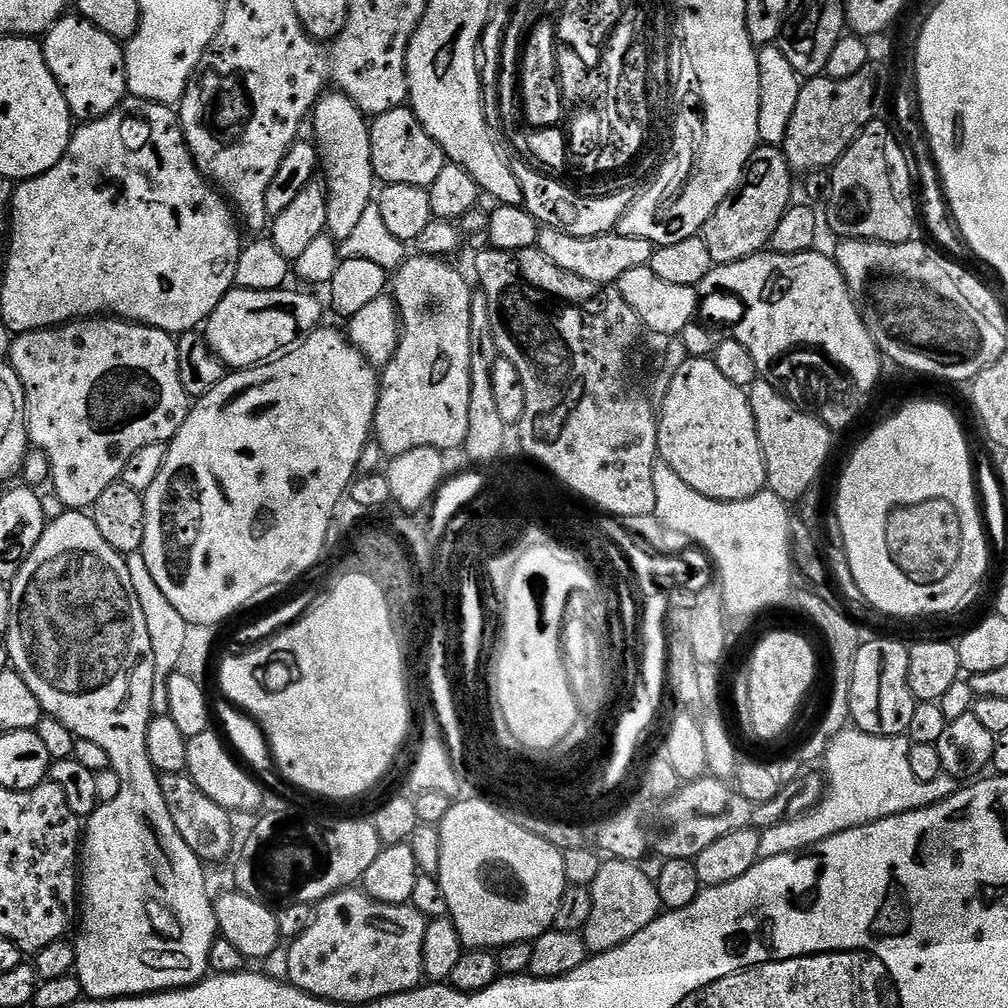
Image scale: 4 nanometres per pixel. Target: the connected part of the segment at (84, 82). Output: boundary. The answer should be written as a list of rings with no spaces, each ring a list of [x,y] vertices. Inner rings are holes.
[[[65,14],[43,37],[44,57],[77,121],[110,114],[128,96],[126,62],[121,41],[110,38],[79,14]]]

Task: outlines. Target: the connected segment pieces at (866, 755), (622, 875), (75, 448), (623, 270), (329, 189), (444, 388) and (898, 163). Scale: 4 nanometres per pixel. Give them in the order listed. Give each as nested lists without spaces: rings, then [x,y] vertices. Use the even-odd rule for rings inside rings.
[[[855,726],[838,733],[824,752],[822,772],[826,777],[826,791],[823,798],[805,816],[763,829],[758,846],[760,859],[810,850],[818,842],[834,838],[834,834],[929,808],[960,791],[961,781],[952,776],[942,774],[934,778],[934,782],[920,781],[910,771],[909,747],[909,741],[904,736],[875,736]]]
[[[608,858],[598,870],[598,878],[592,883],[592,901],[594,910],[590,910],[590,922],[586,922],[584,931],[585,946],[589,953],[605,952],[622,946],[638,930],[646,930],[650,922],[661,915],[662,905],[658,898],[655,879],[647,876],[639,863]]]
[[[85,318],[72,320],[69,324],[58,324],[55,328],[39,328],[33,332],[20,332],[12,341],[10,349],[12,369],[24,387],[24,405],[28,419],[28,438],[33,449],[46,454],[50,462],[50,488],[68,510],[88,510],[102,498],[102,493],[109,486],[117,483],[126,470],[126,462],[142,450],[142,446],[168,444],[178,434],[182,422],[186,422],[190,407],[190,397],[182,386],[178,374],[178,340],[173,333],[163,332],[145,324],[134,324],[130,320],[119,318]]]
[[[541,227],[537,234],[535,247],[540,249],[554,266],[561,267],[568,274],[578,274],[578,278],[586,278],[586,282],[615,286],[629,270],[649,267],[652,263],[654,245],[651,239],[643,234],[623,236],[620,230],[608,232],[600,237],[574,237],[561,229]]]
[[[325,93],[317,100],[310,113],[310,125],[312,124],[312,132],[316,135],[314,143],[316,152],[320,155],[319,171],[322,173],[324,190],[328,193],[326,232],[333,240],[341,242],[353,233],[368,204],[373,203],[378,181],[372,161],[372,129],[369,117],[347,95],[333,93]]]
[[[413,255],[405,259],[394,272],[396,281],[392,284],[390,295],[396,302],[396,310],[400,313],[400,344],[396,348],[394,358],[389,364],[383,365],[380,381],[380,397],[376,407],[376,423],[374,425],[374,440],[380,444],[385,457],[391,458],[401,456],[410,450],[419,448],[438,448],[449,450],[448,448],[463,449],[468,437],[468,427],[470,426],[470,386],[472,385],[472,294],[473,285],[468,285],[468,280],[455,268],[447,259],[439,256]]]
[[[880,118],[871,120],[831,169],[826,224],[837,232],[837,237],[846,240],[904,244],[917,235],[918,204],[912,201],[914,168],[911,163],[908,165],[895,134],[882,121]]]

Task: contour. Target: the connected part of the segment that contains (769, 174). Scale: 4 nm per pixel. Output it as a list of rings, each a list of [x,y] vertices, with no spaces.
[[[761,146],[750,154],[746,170],[734,186],[734,190],[710,214],[702,233],[706,246],[710,249],[713,265],[719,266],[758,256],[771,245],[774,229],[782,222],[782,214],[793,203],[792,179],[794,173],[784,157],[783,151],[776,146]]]

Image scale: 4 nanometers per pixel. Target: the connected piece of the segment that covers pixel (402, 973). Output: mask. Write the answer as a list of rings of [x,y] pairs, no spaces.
[[[363,890],[336,892],[315,905],[312,925],[287,945],[290,958],[287,983],[338,1006],[370,1006],[375,1000],[409,992],[412,988],[421,987],[424,980],[422,942],[426,942],[428,925],[429,921],[411,903],[383,904],[370,898]]]

